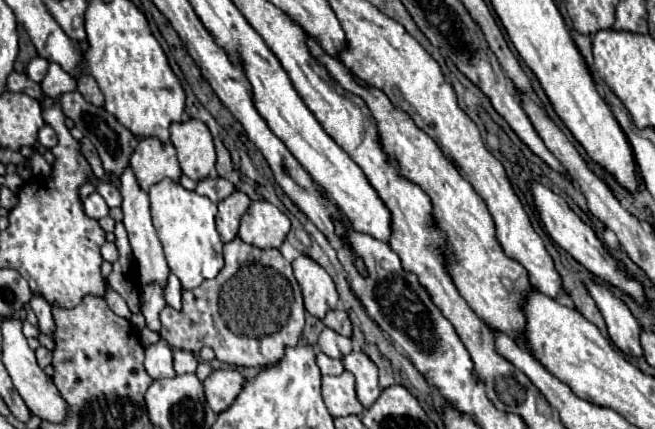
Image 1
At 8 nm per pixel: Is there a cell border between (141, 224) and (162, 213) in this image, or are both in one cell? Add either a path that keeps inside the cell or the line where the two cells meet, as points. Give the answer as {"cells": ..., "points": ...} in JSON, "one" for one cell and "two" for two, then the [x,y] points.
{"cells":"two","points":[[148,193],[152,223],[161,241],[170,273]]}

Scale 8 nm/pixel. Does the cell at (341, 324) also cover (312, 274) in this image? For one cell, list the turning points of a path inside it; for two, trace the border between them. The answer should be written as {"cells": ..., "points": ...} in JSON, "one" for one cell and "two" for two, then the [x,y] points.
{"cells":"two","points":[[323,320],[323,318],[325,318],[325,316],[330,311],[338,310],[338,307],[340,305]]}

